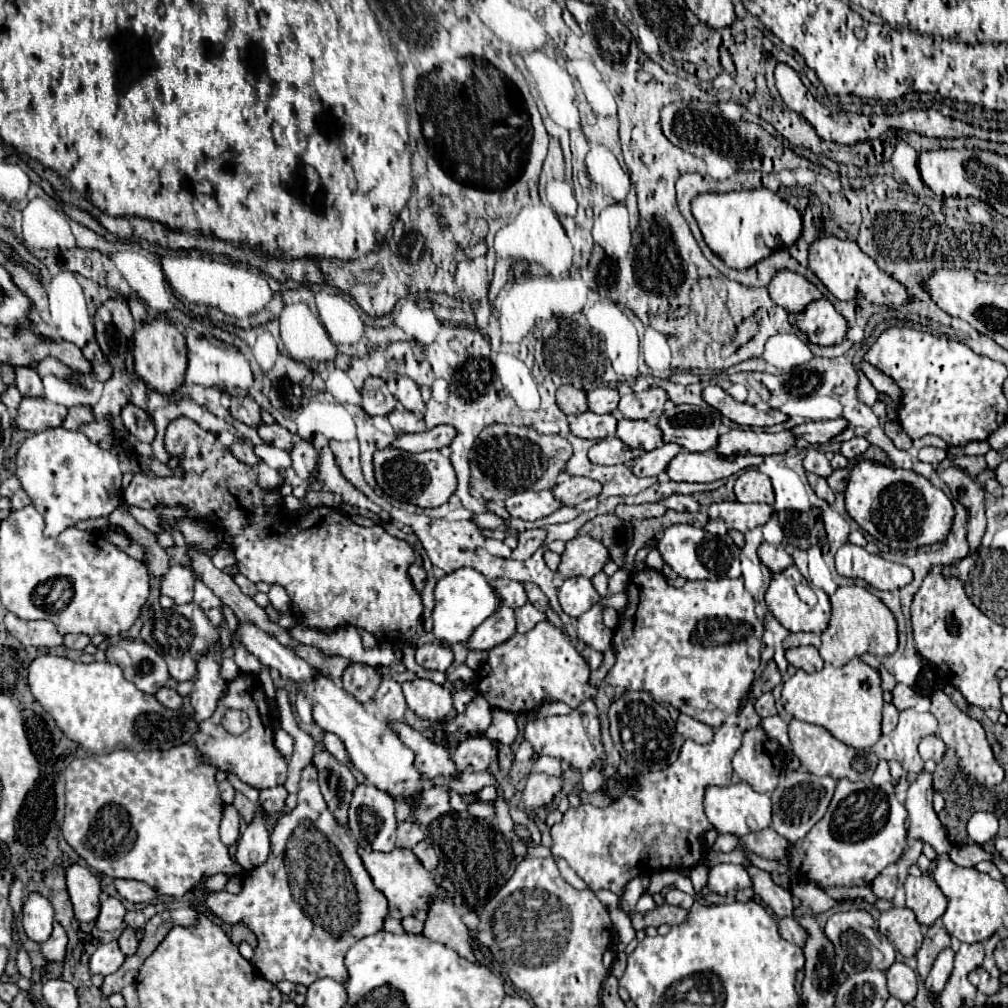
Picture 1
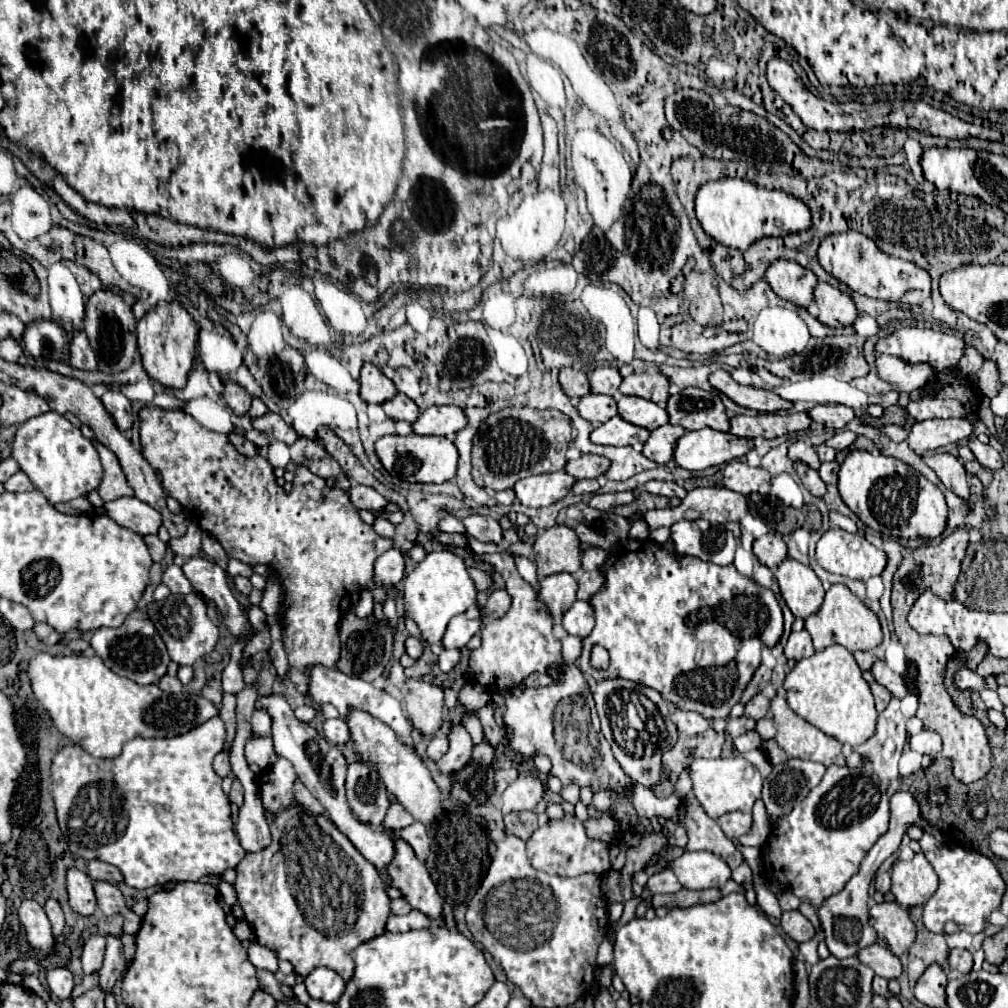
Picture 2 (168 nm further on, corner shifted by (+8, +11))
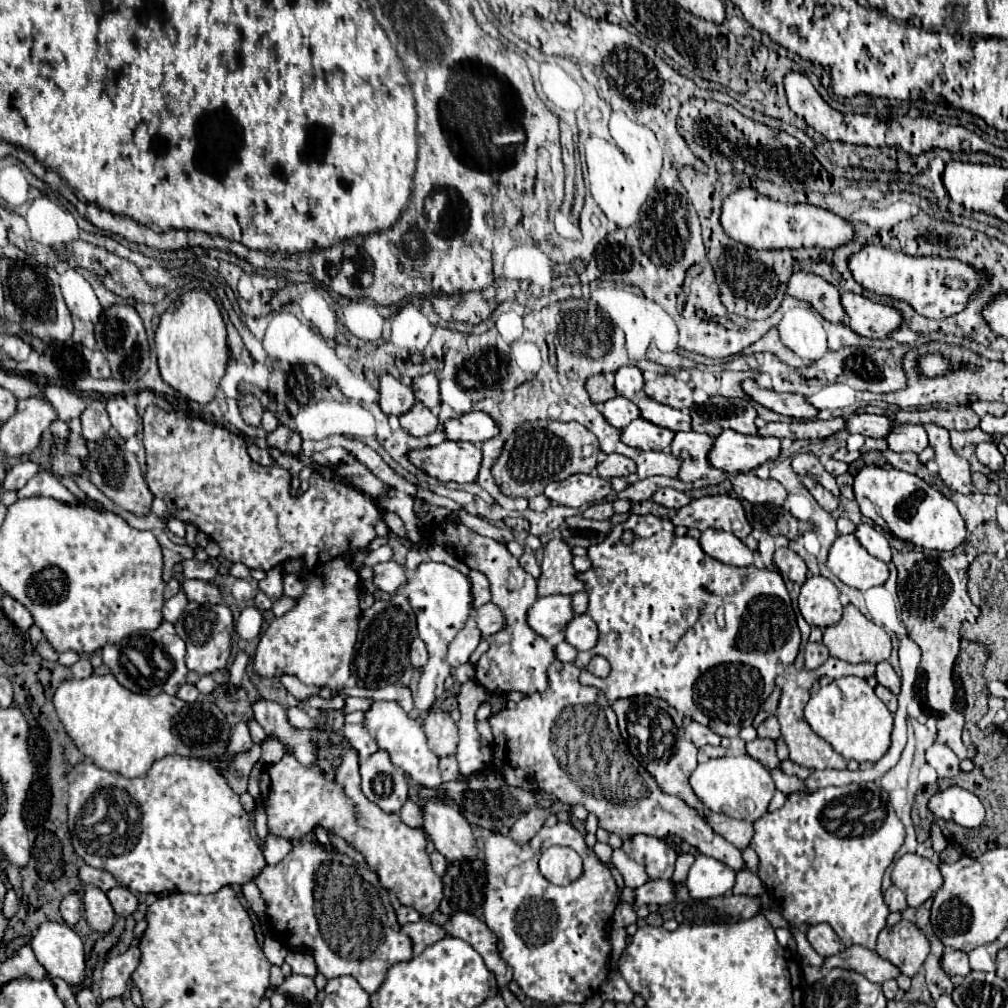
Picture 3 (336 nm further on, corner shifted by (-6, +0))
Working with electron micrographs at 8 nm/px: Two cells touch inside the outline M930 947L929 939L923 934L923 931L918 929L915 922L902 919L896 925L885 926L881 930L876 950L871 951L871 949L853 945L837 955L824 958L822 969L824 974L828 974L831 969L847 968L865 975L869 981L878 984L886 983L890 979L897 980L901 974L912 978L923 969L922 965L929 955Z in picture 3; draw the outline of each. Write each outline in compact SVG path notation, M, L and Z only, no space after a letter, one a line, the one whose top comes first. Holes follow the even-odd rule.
M902 919L893 926L885 926L878 935L876 953L899 967L901 974L914 977L924 965L931 944L915 922Z
M862 946L849 947L837 955L824 958L822 969L824 974L828 974L831 969L847 968L865 975L873 983L886 983L890 979L895 979L901 975L899 967L883 959L876 953L876 950L866 949Z

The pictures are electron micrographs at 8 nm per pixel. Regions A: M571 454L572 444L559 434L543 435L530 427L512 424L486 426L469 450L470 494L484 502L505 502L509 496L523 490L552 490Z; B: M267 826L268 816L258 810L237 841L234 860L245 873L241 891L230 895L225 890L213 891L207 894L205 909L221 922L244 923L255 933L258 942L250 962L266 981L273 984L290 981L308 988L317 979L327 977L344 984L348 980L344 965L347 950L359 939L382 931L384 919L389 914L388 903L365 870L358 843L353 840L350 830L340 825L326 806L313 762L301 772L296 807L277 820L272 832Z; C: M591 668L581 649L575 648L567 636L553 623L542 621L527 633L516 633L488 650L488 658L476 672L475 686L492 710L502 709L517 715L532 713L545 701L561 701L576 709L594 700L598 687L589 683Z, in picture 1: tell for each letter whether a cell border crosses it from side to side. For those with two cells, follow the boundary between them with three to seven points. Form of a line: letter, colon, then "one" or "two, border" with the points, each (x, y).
A: one
B: two, border (270, 832), (267, 857), (259, 866), (245, 873)
C: one

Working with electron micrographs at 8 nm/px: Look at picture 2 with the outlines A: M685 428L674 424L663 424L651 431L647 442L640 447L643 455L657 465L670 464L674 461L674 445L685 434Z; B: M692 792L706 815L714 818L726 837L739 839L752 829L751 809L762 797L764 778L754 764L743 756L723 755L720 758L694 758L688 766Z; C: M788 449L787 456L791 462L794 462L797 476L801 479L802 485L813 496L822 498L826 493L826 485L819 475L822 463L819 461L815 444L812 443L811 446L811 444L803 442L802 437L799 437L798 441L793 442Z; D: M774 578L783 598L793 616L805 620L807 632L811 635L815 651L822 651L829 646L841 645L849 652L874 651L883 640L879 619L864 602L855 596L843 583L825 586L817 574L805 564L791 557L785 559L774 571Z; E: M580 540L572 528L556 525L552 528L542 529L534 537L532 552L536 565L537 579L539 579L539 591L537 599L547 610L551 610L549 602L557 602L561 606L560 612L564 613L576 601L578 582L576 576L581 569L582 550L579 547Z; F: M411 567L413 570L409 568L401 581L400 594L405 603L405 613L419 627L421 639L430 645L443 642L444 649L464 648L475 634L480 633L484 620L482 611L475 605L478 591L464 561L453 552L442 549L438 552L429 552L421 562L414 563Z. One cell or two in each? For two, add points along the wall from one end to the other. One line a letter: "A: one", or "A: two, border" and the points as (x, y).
A: one
B: two, border (750, 813), (736, 810), (725, 812), (715, 818)
C: two, border (794, 463), (801, 461), (818, 471)
D: two, border (826, 588), (821, 605), (804, 619)
E: two, border (575, 576), (567, 571), (561, 571), (546, 575), (539, 580)
F: two, border (474, 605), (455, 615), (447, 623), (441, 638), (442, 641)

